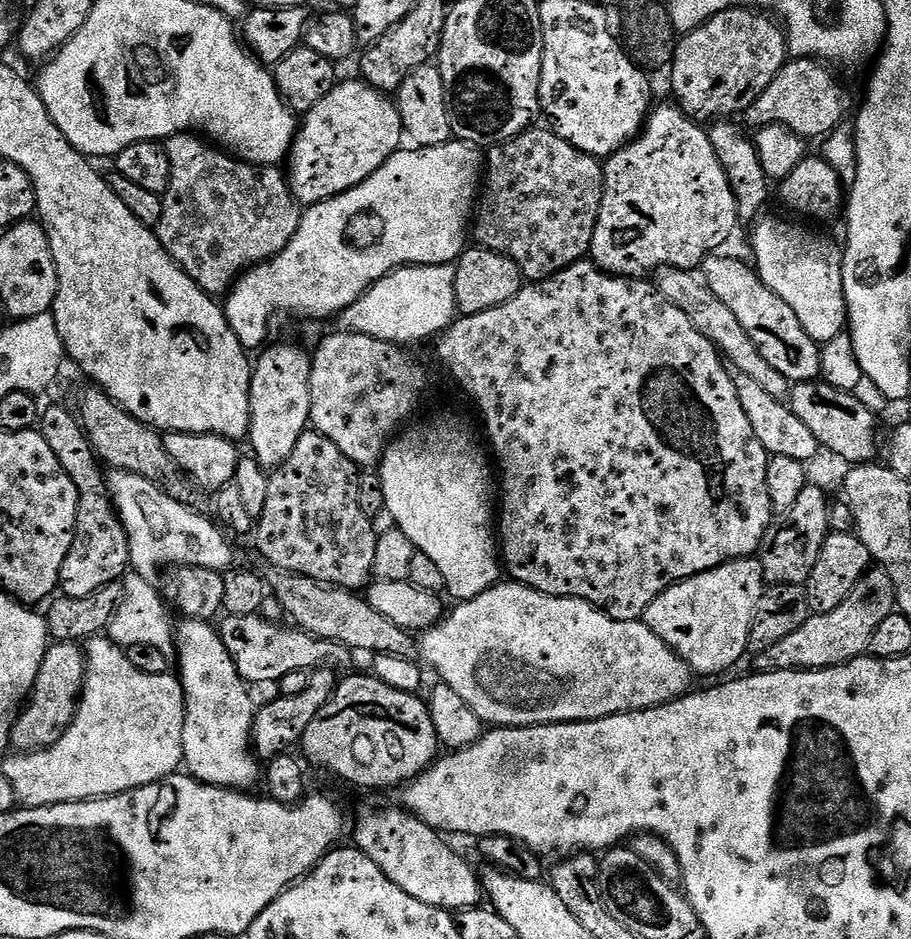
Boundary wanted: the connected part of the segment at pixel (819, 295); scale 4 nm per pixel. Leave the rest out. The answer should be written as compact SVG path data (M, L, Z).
M766 216L755 221L756 229L752 232L751 259L757 276L798 314L798 322L802 322L812 340L821 346L831 345L835 341L832 339L845 331L848 322L841 249L796 224Z

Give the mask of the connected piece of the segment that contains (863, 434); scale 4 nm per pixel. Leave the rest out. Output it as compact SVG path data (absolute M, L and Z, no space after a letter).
M796 382L790 388L790 407L794 415L802 420L803 425L817 438L819 447L829 448L846 458L846 462L855 466L875 461L876 456L876 420L877 413L870 411L851 391L835 388L830 382Z

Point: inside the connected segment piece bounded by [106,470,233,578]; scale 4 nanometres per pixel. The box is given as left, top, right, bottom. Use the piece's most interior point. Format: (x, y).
(162, 532)

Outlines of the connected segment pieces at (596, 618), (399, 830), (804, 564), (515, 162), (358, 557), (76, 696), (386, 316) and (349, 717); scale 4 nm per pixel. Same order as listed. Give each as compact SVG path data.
M497 582L490 590L478 594L472 600L457 603L453 612L451 609L418 640L419 659L429 669L432 667L440 675L437 676L439 683L450 686L454 694L461 696L462 702L466 702L466 706L470 706L470 710L474 710L474 714L478 714L485 725L530 728L534 724L574 724L577 720L601 720L623 712L645 712L647 708L657 708L659 704L668 704L679 696L687 696L693 687L694 673L688 663L677 652L670 650L670 646L666 646L666 642L662 642L662 638L658 638L658 634L651 632L640 620L615 620L585 600L575 600L569 596L547 596L524 584L504 583Z
M403 807L396 808L376 808L373 812L368 812L365 816L360 816L356 820L356 840L355 847L359 848L394 886L406 890L410 898L418 898L418 902L426 902L426 906L435 908L445 908L447 912L459 914L466 908L477 907L482 900L482 880L476 872L447 844L445 837L431 828L426 822L422 822L411 812Z
M808 484L798 494L794 506L783 513L781 522L773 522L768 528L764 541L760 544L758 559L762 566L762 574L769 585L803 584L807 585L810 574L814 570L814 562L818 562L818 554L822 554L822 546L830 534L829 529L829 493L818 486Z
M533 126L527 132L521 134L521 136L516 136L504 144L498 144L487 149L486 171L482 176L482 195L479 197L478 207L474 212L475 239L477 236L480 239L477 241L492 252L500 252L504 256L509 256L519 266L521 277L528 282L550 278L554 274L566 270L571 264L576 264L580 260L585 259L591 253L594 226L598 222L598 214L600 213L600 195L604 192L604 169L601 161L597 157L588 156L574 146L570 146L570 142L566 142L547 127L544 127L545 129L540 127Z
M305 430L290 458L269 475L266 506L254 524L256 548L269 560L267 563L334 588L363 589L372 576L378 532L372 529L369 516L362 514L362 506L358 506L360 474L357 464L346 458L330 438L315 430Z
M56 642L49 647L47 654L38 666L38 678L32 687L32 695L20 709L12 724L11 747L17 753L39 752L41 748L54 746L76 717L80 696L84 693L86 662L84 648L76 642Z
M452 264L398 268L373 284L342 313L343 327L350 332L366 334L370 338L401 346L412 346L408 344L415 340L428 340L431 336L439 337L458 316L454 294L455 277L456 270Z
M371 674L343 677L314 722L306 726L302 741L303 759L309 765L329 768L360 788L399 789L431 766L440 747L427 703L419 695L386 686Z

